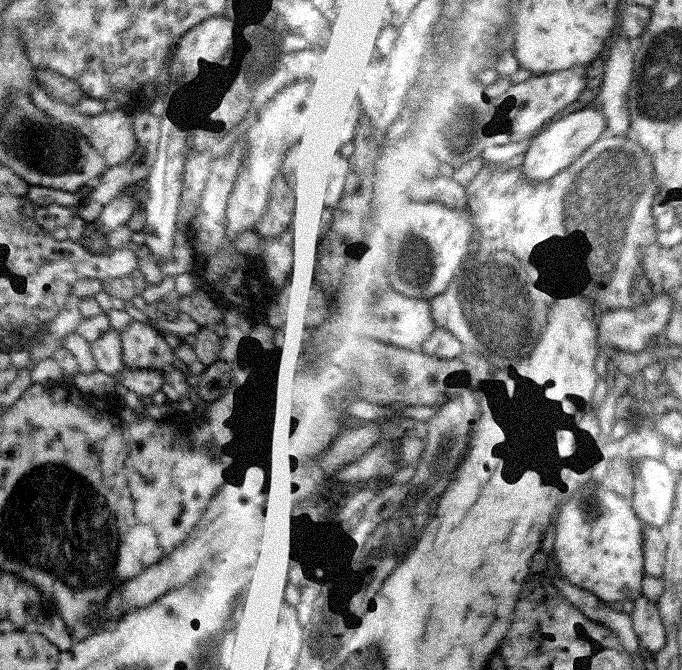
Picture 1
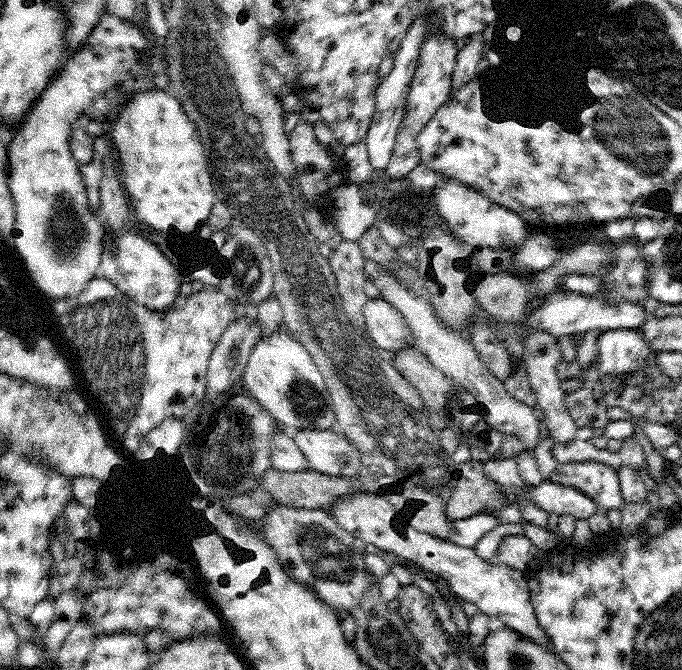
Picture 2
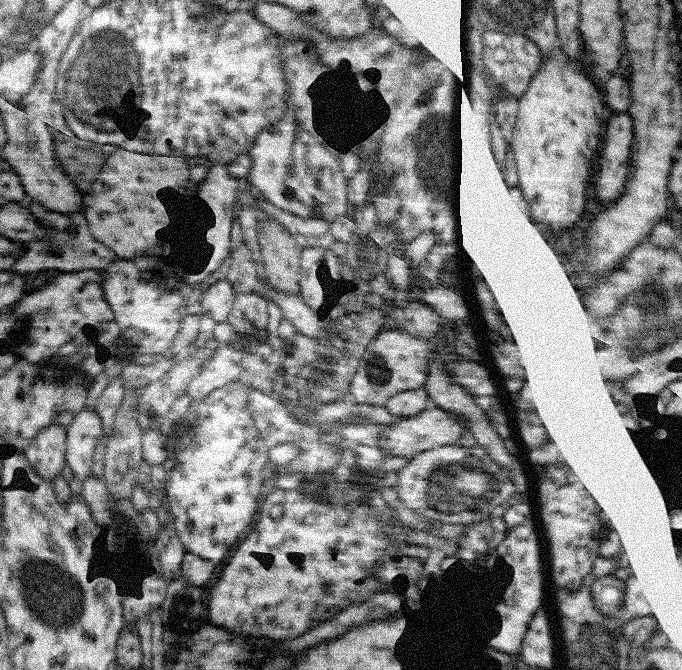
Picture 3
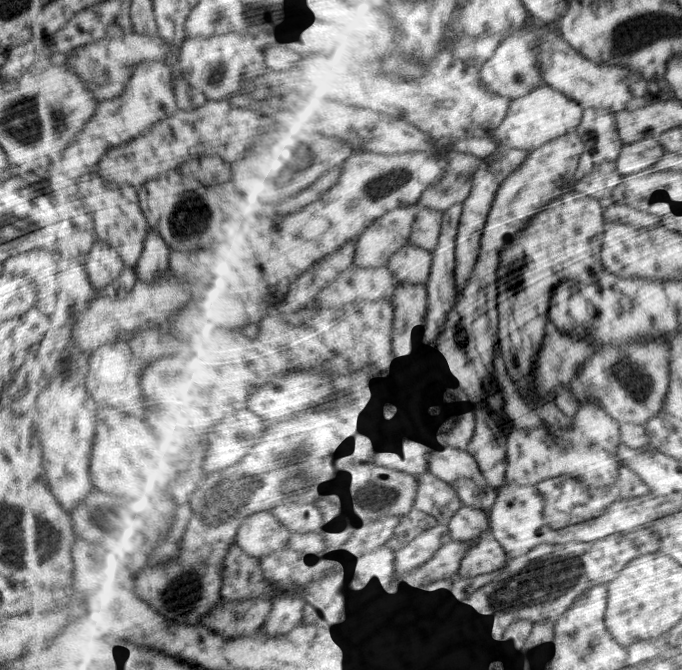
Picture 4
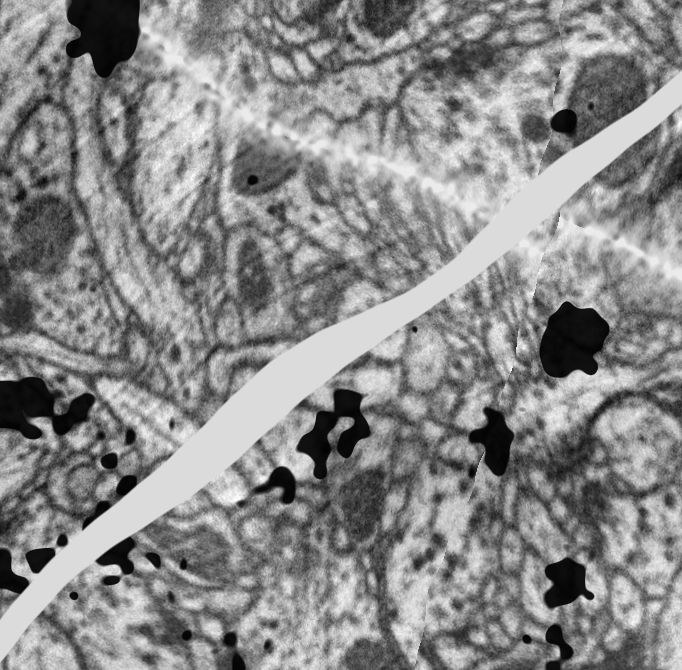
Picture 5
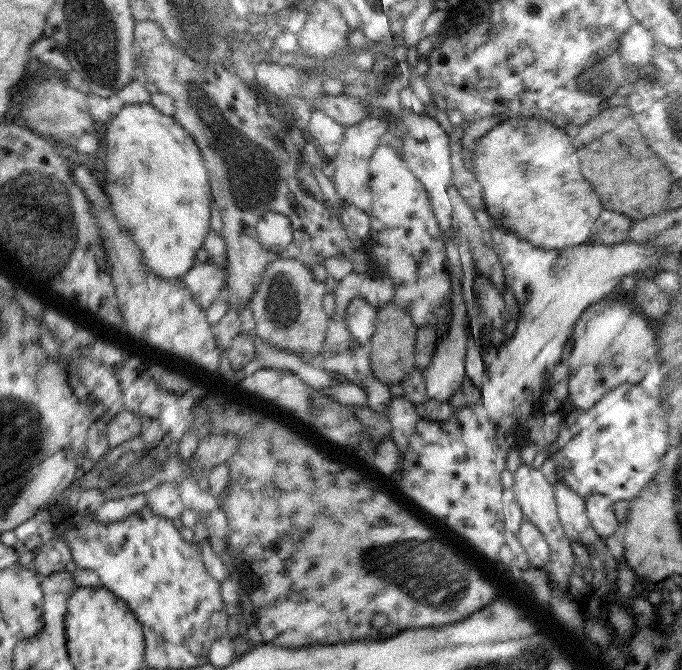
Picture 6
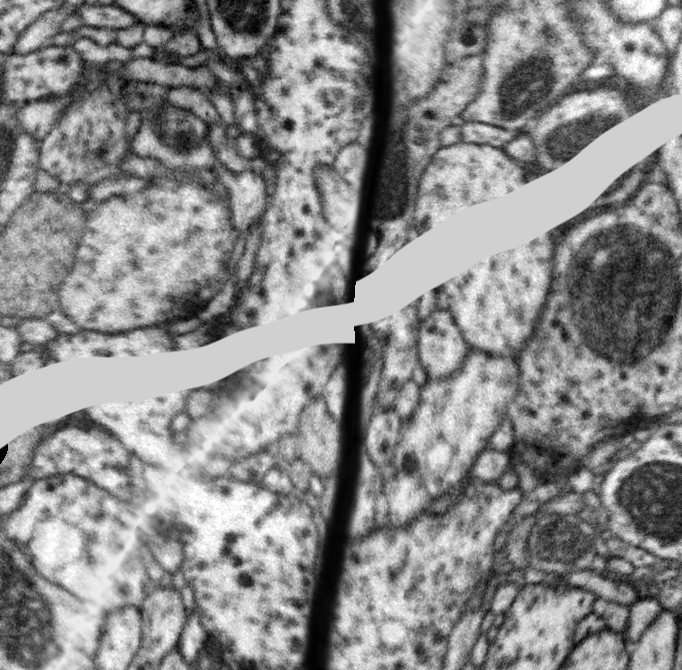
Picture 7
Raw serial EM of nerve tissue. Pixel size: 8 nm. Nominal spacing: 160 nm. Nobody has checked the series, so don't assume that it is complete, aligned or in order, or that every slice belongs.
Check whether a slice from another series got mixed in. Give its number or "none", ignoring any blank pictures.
4

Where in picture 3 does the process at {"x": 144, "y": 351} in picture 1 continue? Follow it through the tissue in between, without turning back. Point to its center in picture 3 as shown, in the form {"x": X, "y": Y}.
{"x": 80, "y": 438}

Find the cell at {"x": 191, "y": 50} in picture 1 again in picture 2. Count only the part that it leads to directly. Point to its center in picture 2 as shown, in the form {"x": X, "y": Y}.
{"x": 484, "y": 225}

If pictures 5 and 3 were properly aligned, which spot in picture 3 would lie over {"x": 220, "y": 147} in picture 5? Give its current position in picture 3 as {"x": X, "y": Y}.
{"x": 506, "y": 146}

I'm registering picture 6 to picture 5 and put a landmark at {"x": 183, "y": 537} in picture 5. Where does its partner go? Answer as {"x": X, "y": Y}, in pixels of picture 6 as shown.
{"x": 193, "y": 453}

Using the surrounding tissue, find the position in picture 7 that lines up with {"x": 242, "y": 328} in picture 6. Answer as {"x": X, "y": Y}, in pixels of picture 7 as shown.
{"x": 392, "y": 376}

